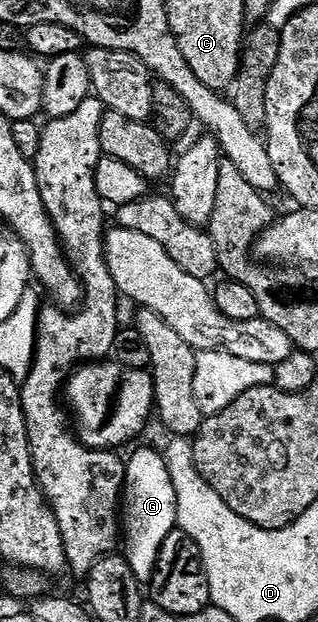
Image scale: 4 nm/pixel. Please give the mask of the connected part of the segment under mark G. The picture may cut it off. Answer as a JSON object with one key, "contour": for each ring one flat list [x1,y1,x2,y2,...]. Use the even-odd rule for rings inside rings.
{"contour":[[149,446,141,447,127,459,120,518,124,555,139,583,146,584,154,573,160,546,177,527,177,502,165,455]]}

